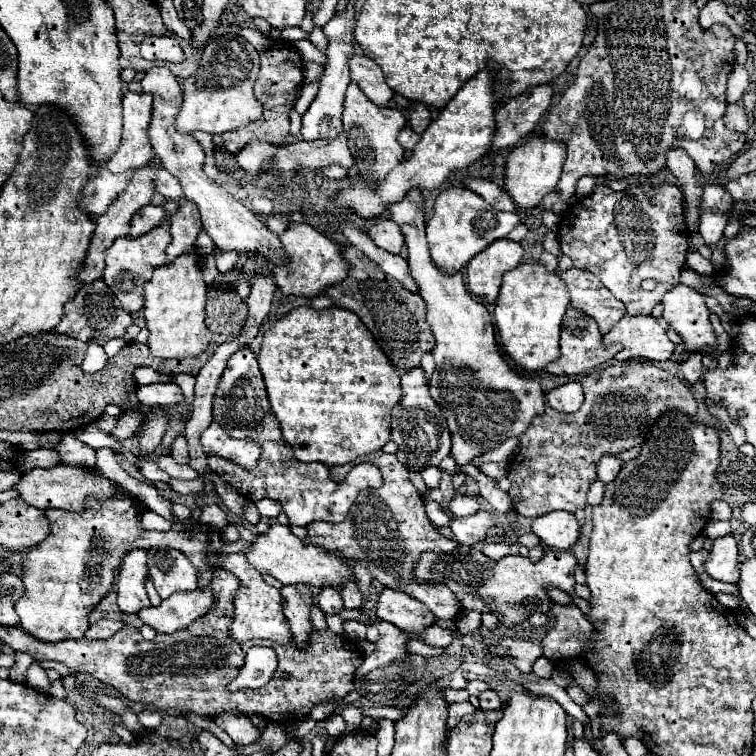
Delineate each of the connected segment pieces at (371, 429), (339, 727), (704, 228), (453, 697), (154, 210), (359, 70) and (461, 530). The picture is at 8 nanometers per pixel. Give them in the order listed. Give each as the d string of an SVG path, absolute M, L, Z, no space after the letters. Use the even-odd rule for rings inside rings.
M299 306L293 308L287 316L283 316L281 320L277 320L271 330L265 332L263 342L261 342L261 350L257 354L257 362L265 380L265 388L267 388L267 396L271 402L271 412L275 414L275 418L279 420L281 426L281 434L285 438L287 444L293 446L295 458L299 462L311 464L311 462L321 462L331 466L339 466L339 464L347 464L353 462L359 456L377 452L385 446L385 442L391 438L391 410L393 406L401 400L401 388L399 388L399 372L397 368L391 368L391 362L387 362L387 356L383 356L381 348L375 344L375 338L371 336L371 332L367 332L367 328L363 328L363 322L347 310L339 310L339 308L331 308L331 310L323 310L323 312L315 312L309 306Z
M334 713L326 719L326 729L330 736L338 737L345 729L345 722L339 713Z
M705 210L701 216L701 236L707 246L713 246L723 236L723 228L727 224L727 212Z
M448 687L448 688L445 688L443 690L443 692L446 692L446 693L443 693L443 694L444 694L445 700L446 700L448 705L450 705L454 702L467 701L469 696L470 696L467 689L465 689L465 690L455 690L455 689Z
M147 204L143 206L131 220L131 236L145 234L157 226L161 226L167 220L167 212L159 204Z
M353 56L349 60L351 78L361 86L361 90L371 98L377 106L387 106L393 98L393 90L385 84L381 68L367 56Z
M477 512L473 516L451 516L449 528L453 530L453 536L463 546L473 546L485 540L489 528L493 528L495 516L491 512Z

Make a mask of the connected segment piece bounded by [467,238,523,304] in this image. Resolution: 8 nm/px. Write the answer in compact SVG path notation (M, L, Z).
M495 240L467 266L467 288L473 296L483 298L493 304L499 296L501 278L507 270L513 270L521 264L523 248L511 240Z

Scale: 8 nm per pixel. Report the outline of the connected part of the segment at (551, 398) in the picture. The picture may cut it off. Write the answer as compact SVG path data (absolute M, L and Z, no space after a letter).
M567 382L551 390L545 398L547 398L547 404L551 404L551 408L555 408L557 412L569 414L583 404L583 388L579 382Z

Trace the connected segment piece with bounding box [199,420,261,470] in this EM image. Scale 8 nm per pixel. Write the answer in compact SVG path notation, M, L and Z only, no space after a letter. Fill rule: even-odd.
M215 420L211 422L209 428L205 428L201 432L199 442L207 456L221 456L247 470L253 470L261 458L261 446L255 440L251 440L251 438L237 440L237 438L229 436Z

